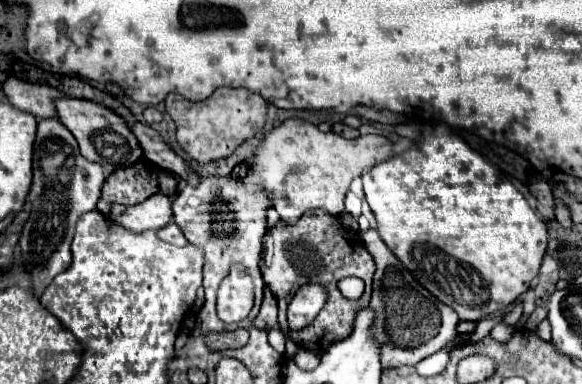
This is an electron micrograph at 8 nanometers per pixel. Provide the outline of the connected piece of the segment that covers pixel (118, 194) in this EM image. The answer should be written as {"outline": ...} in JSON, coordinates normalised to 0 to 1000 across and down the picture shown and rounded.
{"outline":[[[237,419],[216,440],[199,440],[175,487],[175,518],[168,529],[172,555],[189,549],[189,529],[234,534],[275,497],[275,440]]]}

